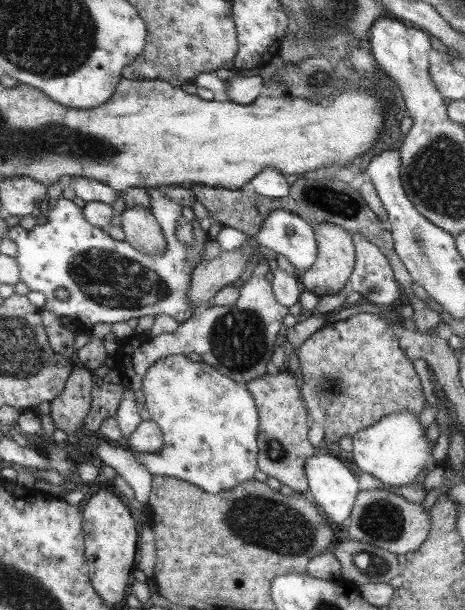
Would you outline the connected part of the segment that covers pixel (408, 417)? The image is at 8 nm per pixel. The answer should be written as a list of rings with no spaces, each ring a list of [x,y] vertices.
[[[397,412],[385,416],[378,423],[357,431],[351,437],[353,462],[362,472],[367,472],[373,478],[377,478],[381,484],[385,484],[385,487],[391,486],[397,488],[398,486],[407,486],[407,484],[415,481],[415,474],[419,474],[425,466],[429,466],[429,462],[432,462],[432,464],[435,462],[431,457],[432,446],[429,446],[425,430],[426,428],[421,428],[417,416],[413,416],[409,412]]]

